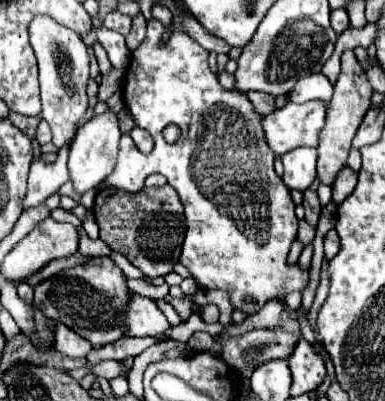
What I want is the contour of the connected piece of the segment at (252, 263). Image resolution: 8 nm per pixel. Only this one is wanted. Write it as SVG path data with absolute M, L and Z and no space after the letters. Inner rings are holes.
M155 17L147 21L147 37L131 53L123 101L135 125L151 133L155 147L151 153L141 153L131 137L123 135L115 169L103 185L137 193L149 175L165 175L185 207L187 233L181 263L191 271L199 287L225 289L235 309L257 313L271 297L303 291L309 273L291 269L285 263L291 237L297 231L295 203L281 177L273 171L275 153L267 145L261 127L263 115L253 109L245 93L221 87L217 75L209 69L207 55L209 51L185 31L179 31L175 23L165 27ZM165 29L171 35L167 45L159 47ZM169 123L181 129L181 137L173 145L161 135ZM247 297L255 301L249 303Z

